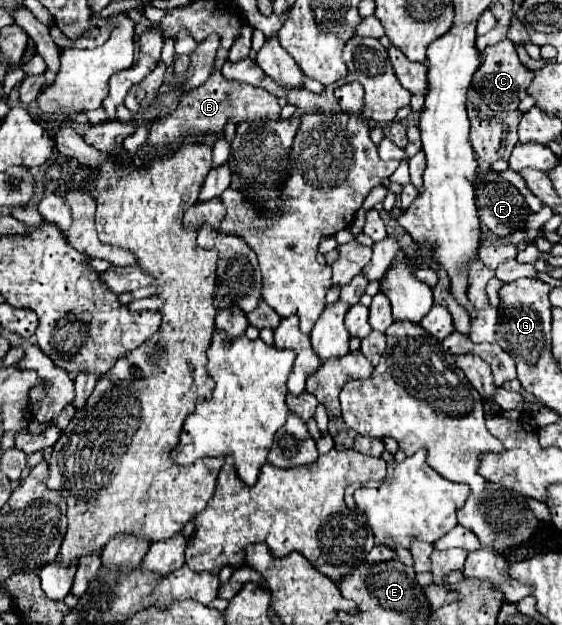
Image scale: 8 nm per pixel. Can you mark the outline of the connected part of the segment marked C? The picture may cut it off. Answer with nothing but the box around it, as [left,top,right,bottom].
[473,39,535,111]

